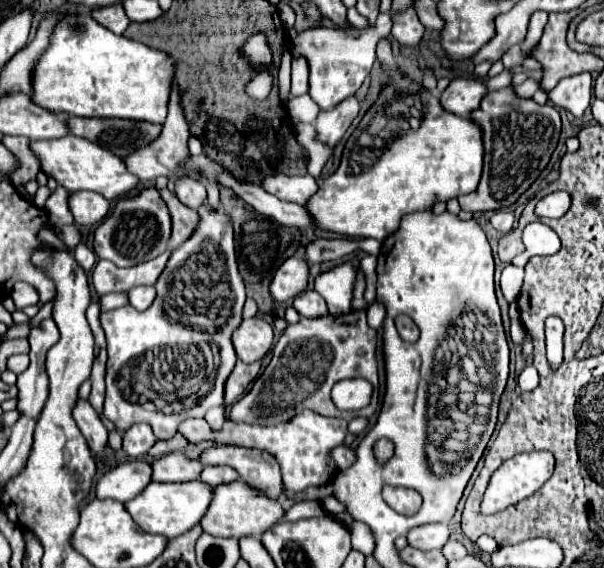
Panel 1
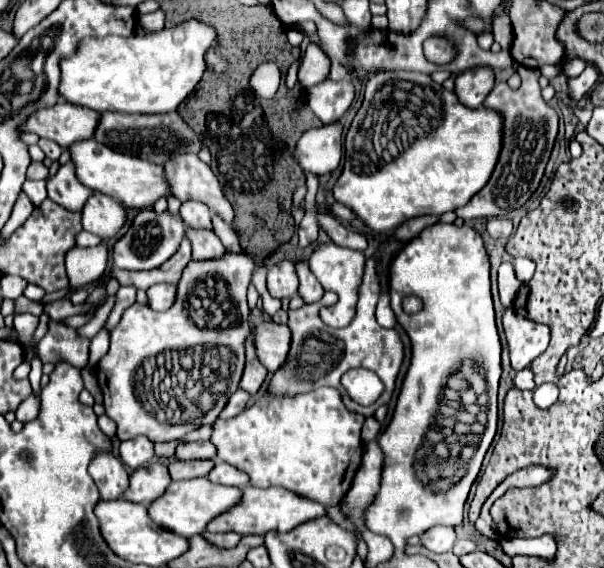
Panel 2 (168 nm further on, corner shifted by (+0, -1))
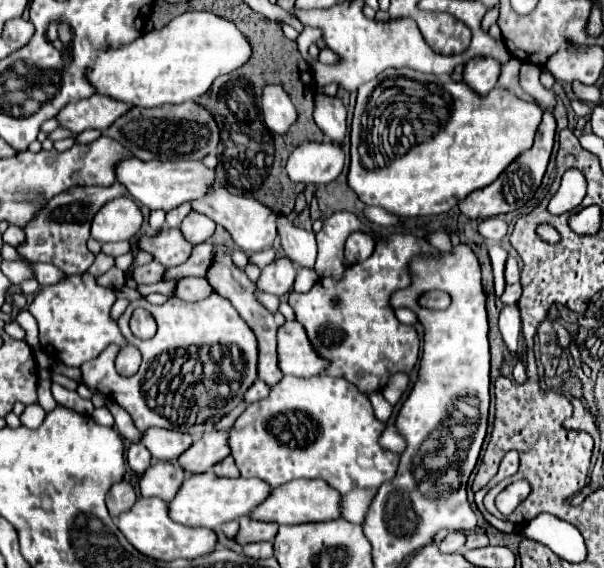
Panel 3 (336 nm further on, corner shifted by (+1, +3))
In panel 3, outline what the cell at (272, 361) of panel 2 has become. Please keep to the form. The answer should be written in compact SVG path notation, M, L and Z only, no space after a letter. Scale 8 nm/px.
M284 322L278 328L278 368L282 374L310 378L320 374L326 368L326 362L314 352L312 344L308 342L306 330L302 324Z

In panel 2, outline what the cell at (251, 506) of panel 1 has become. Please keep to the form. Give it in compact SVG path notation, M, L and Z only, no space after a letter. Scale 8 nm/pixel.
M247 486L247 488L243 488L243 504L237 504L237 508L233 508L231 512L223 512L223 516L217 516L215 520L211 520L211 524L207 526L207 532L239 532L241 536L245 536L245 534L263 536L271 530L289 532L289 530L297 528L299 524L319 518L319 516L327 516L327 508L297 492L291 492L281 486L271 486L271 488Z

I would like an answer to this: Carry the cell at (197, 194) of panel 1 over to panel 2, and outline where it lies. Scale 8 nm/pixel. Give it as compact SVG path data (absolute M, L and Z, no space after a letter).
M183 202L181 206L181 218L185 222L187 228L205 228L205 230L213 230L213 224L211 224L211 210L205 206L205 204L199 204L199 202Z

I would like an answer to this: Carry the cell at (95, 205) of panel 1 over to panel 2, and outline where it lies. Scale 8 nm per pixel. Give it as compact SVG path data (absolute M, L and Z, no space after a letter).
M95 194L83 206L83 228L101 240L111 240L127 222L127 208L105 194Z

